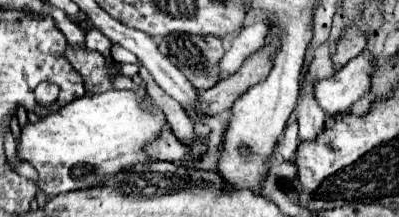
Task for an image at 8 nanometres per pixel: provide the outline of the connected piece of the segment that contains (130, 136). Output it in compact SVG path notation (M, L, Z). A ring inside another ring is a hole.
M111 89L75 99L61 111L37 123L27 123L21 129L17 157L37 169L39 187L47 197L57 197L69 191L99 187L105 177L113 177L131 165L147 163L145 145L153 143L165 127L165 113L149 95L143 97L133 89ZM145 99L149 99L149 105L145 105Z

